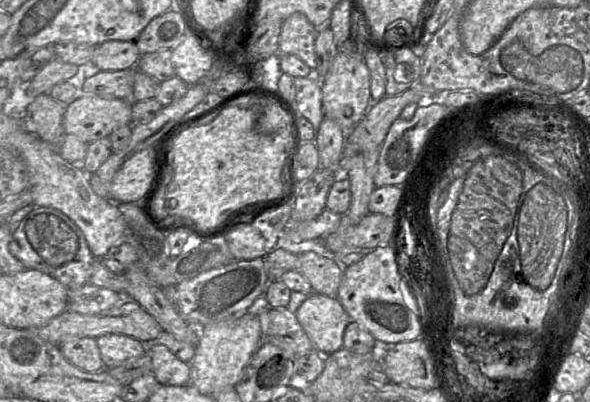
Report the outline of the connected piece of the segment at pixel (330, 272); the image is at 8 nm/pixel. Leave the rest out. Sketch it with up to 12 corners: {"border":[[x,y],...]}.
{"border":[[302,253],[297,270],[313,292],[336,297],[343,267],[334,258]]}

